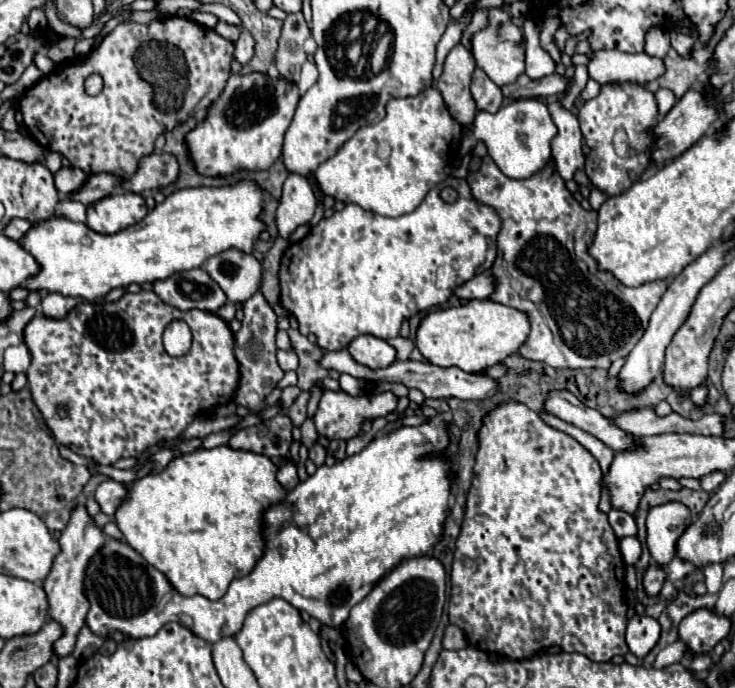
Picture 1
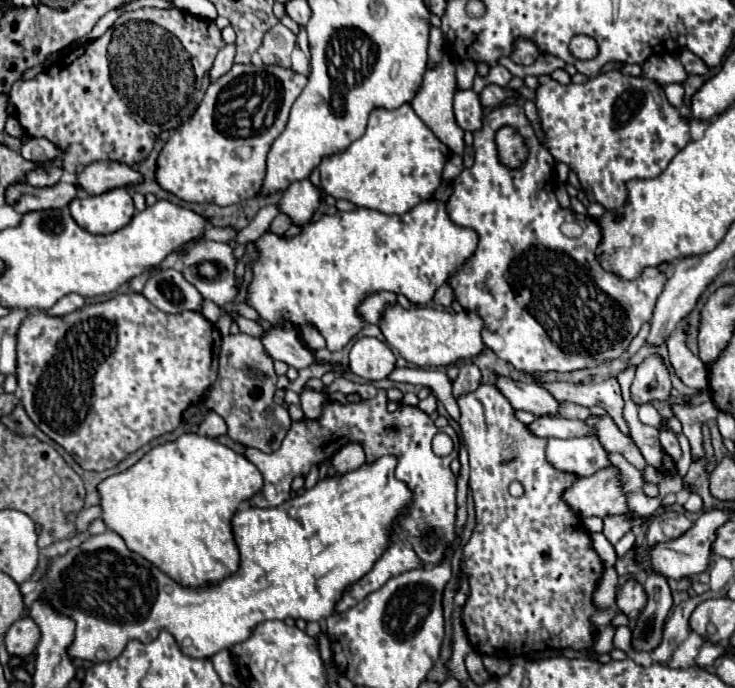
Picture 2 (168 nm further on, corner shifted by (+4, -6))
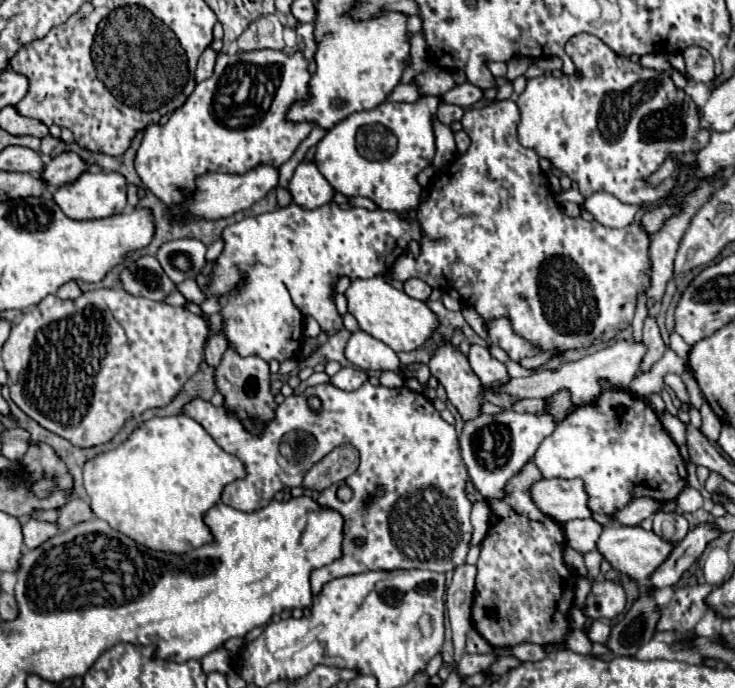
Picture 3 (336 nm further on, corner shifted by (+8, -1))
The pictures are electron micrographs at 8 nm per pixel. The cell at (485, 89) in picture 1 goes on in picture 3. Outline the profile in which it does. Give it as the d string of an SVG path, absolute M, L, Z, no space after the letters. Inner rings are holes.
M440 103L438 107L438 119L444 123L444 125L450 125L454 121L460 121L462 115L464 115L464 109L458 107L458 105L450 105L450 103Z

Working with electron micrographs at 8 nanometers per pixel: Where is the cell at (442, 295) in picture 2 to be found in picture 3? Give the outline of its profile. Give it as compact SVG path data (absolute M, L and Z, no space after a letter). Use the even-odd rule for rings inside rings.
M408 279L404 283L404 293L408 293L414 299L428 301L430 299L430 293L432 293L432 287L428 287L428 283L424 283L422 279Z

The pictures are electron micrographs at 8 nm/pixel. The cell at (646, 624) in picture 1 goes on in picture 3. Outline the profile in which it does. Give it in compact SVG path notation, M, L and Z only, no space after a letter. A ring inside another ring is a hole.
M594 621L588 629L588 639L598 641L598 643L608 643L610 631L612 631L612 627L606 621Z

